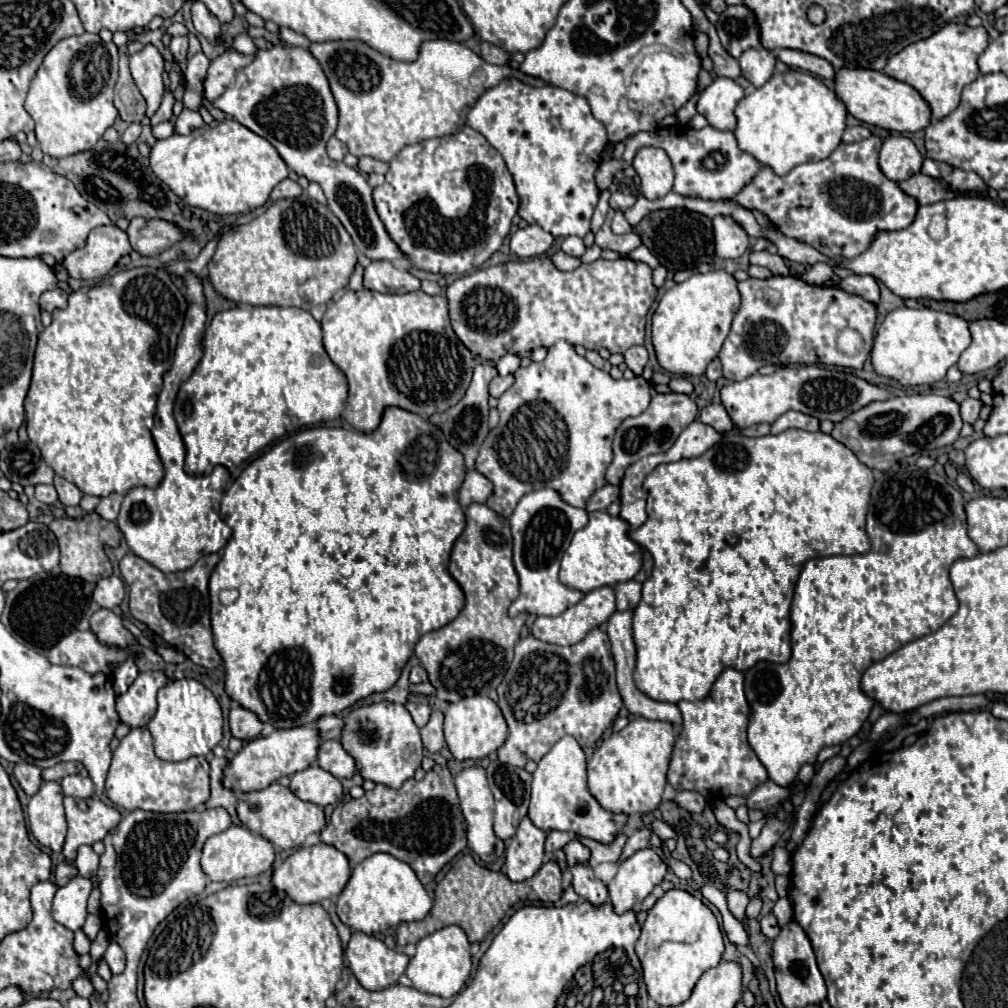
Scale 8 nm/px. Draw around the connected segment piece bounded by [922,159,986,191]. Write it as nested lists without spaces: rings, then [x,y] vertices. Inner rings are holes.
[[[934,159],[924,161],[922,173],[946,181],[956,191],[986,191],[984,181],[976,173],[960,171],[952,165],[948,165],[948,163],[940,163],[940,161],[934,161]]]

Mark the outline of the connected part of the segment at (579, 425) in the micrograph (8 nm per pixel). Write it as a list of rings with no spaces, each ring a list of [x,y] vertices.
[[[566,341],[552,345],[544,361],[520,367],[514,373],[514,385],[498,397],[500,423],[488,433],[476,459],[476,469],[494,485],[486,505],[498,515],[508,517],[522,495],[540,487],[550,487],[556,489],[566,503],[586,507],[592,493],[606,485],[604,473],[612,463],[612,439],[618,425],[628,417],[640,415],[648,407],[650,389],[652,387],[644,377],[614,381],[606,371],[596,369],[592,363],[580,357]]]

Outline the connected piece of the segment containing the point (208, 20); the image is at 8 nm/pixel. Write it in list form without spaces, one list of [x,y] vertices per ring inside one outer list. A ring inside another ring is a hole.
[[[194,1],[192,5],[192,21],[194,21],[194,27],[200,35],[204,35],[208,41],[216,43],[216,41],[222,41],[222,25],[220,21],[208,11],[208,7],[200,1]]]

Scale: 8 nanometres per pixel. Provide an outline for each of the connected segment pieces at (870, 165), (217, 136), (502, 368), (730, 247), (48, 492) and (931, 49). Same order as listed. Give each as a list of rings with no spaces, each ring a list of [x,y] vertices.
[[[874,135],[850,145],[840,143],[830,157],[796,165],[782,177],[770,167],[762,167],[734,201],[750,211],[764,213],[786,237],[808,243],[828,257],[842,255],[852,259],[868,249],[878,231],[896,231],[912,225],[918,211],[918,201],[880,171],[880,147],[882,139]]]
[[[234,119],[214,121],[190,135],[170,135],[150,147],[150,169],[180,199],[216,215],[248,213],[264,205],[276,183],[288,177],[278,151],[260,135]]]
[[[506,353],[504,357],[500,357],[500,359],[496,361],[496,369],[498,369],[500,375],[510,375],[510,373],[514,373],[518,367],[520,367],[520,357],[514,355],[514,353]]]
[[[718,215],[712,219],[714,255],[718,259],[738,259],[748,249],[746,231],[732,219]]]
[[[36,485],[36,499],[44,505],[54,505],[58,501],[54,485]]]
[[[948,23],[936,35],[916,41],[904,47],[900,53],[896,53],[886,63],[884,73],[912,85],[922,95],[922,99],[930,105],[932,117],[942,119],[958,107],[962,87],[972,83],[980,75],[976,61],[982,55],[982,51],[988,47],[988,41],[990,35],[982,25],[968,27],[968,25]]]

